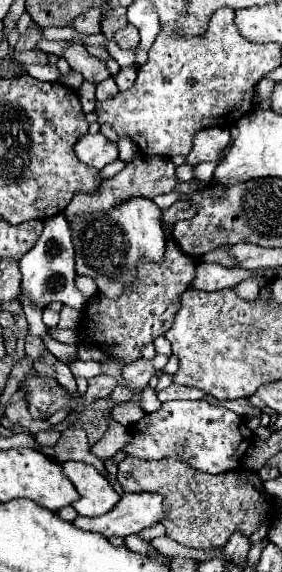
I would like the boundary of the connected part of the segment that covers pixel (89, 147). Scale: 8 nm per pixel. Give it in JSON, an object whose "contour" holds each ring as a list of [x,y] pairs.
{"contour":[[[88,133],[80,137],[74,151],[82,163],[96,167],[96,169],[102,169],[108,163],[112,163],[114,159],[118,159],[118,145],[106,139],[102,133],[96,133],[96,135]]]}

